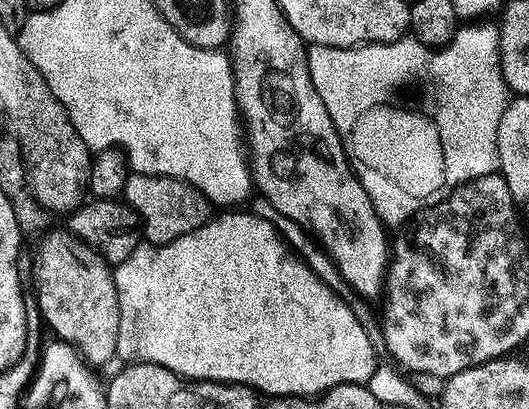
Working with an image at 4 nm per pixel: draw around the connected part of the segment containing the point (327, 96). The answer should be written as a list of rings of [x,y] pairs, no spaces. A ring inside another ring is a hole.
[[[472,22],[467,26],[457,27],[454,38],[442,48],[429,48],[415,38],[401,38],[389,44],[361,44],[355,48],[335,48],[334,46],[322,46],[321,44],[308,44],[308,69],[310,78],[314,82],[314,90],[318,90],[318,98],[326,106],[330,114],[330,122],[334,122],[338,138],[342,142],[344,152],[348,156],[348,162],[352,165],[352,171],[362,182],[366,194],[372,203],[372,210],[379,216],[385,225],[400,226],[409,218],[420,211],[421,202],[428,202],[437,195],[436,191],[444,184],[444,179],[449,176],[452,182],[463,182],[477,176],[490,176],[497,171],[499,165],[499,152],[496,149],[498,138],[498,126],[502,121],[503,111],[510,101],[510,89],[504,81],[502,66],[500,65],[500,30],[495,23]],[[459,148],[465,148],[472,152],[472,164],[452,164],[448,168],[447,152],[456,152]]]

